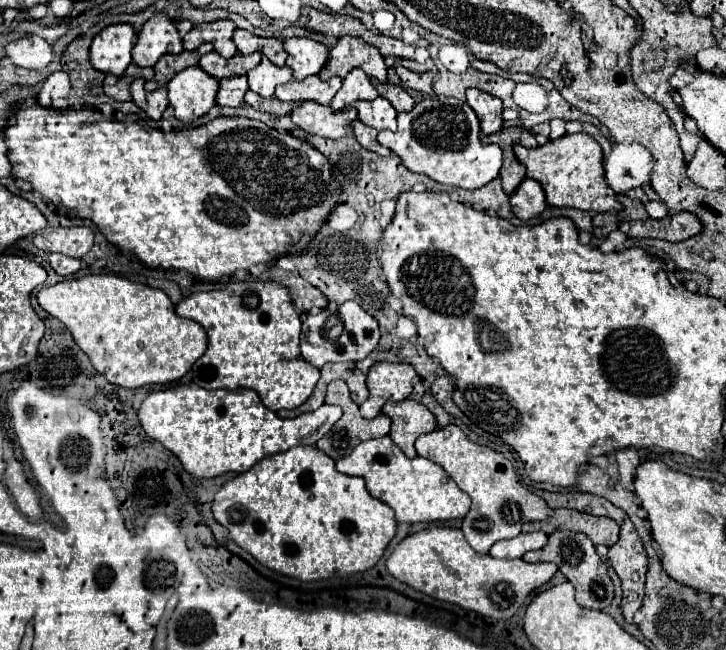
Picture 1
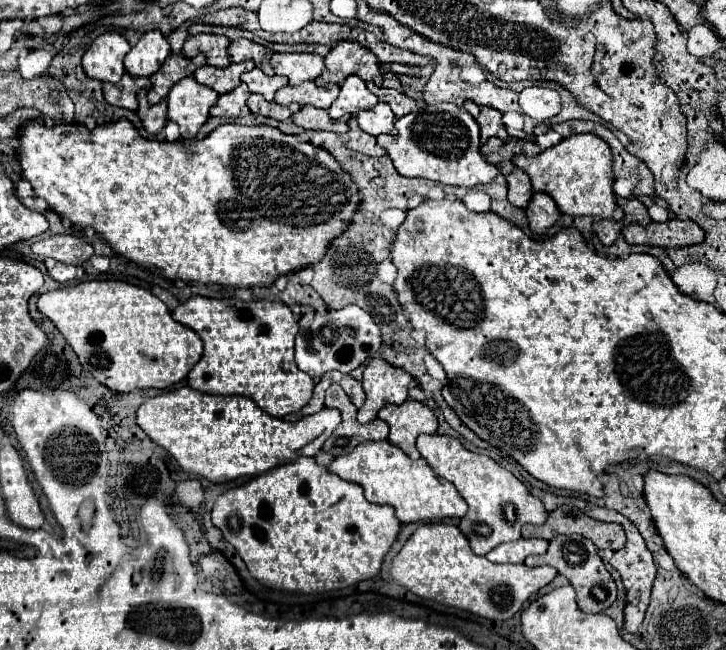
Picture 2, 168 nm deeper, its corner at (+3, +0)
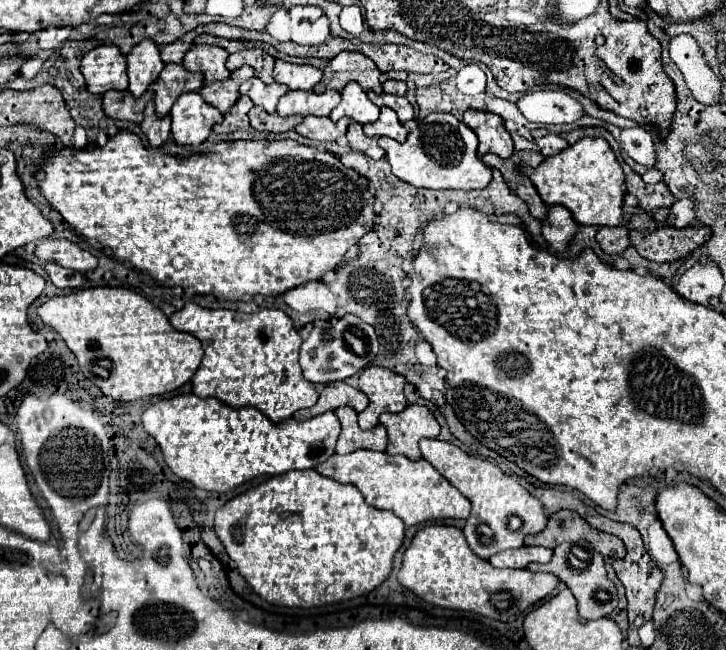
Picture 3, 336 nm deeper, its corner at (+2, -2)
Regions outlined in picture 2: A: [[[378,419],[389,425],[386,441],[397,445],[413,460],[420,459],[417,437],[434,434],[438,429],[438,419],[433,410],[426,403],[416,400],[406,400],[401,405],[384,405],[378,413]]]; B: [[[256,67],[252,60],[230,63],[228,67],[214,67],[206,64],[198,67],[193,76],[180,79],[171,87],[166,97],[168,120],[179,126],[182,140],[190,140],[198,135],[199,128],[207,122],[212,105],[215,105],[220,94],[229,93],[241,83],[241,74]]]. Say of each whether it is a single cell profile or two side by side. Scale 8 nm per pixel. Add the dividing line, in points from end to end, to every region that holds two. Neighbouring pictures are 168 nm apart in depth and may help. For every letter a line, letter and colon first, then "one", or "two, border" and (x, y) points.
A: one
B: two, border (193, 76), (198, 82), (220, 93)

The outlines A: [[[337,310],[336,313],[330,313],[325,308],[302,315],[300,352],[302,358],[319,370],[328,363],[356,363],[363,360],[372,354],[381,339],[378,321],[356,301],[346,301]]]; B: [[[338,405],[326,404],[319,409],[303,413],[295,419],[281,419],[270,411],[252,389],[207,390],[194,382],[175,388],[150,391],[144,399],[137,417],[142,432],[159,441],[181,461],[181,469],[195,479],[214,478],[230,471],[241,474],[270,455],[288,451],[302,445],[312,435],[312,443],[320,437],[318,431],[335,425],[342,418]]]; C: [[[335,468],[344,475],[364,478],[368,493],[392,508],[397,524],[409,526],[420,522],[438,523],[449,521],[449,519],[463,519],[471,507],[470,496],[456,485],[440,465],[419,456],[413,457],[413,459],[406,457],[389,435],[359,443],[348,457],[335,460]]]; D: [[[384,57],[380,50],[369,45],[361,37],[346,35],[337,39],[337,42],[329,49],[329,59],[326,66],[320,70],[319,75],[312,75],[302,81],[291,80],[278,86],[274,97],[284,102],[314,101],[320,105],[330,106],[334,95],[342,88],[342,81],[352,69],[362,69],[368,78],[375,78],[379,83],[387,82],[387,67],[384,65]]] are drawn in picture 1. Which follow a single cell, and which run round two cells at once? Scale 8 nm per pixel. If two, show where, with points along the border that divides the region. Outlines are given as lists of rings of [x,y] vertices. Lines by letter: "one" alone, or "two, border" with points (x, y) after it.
A: one
B: one
C: one
D: two, border (318, 75), (324, 80), (335, 75), (342, 80)

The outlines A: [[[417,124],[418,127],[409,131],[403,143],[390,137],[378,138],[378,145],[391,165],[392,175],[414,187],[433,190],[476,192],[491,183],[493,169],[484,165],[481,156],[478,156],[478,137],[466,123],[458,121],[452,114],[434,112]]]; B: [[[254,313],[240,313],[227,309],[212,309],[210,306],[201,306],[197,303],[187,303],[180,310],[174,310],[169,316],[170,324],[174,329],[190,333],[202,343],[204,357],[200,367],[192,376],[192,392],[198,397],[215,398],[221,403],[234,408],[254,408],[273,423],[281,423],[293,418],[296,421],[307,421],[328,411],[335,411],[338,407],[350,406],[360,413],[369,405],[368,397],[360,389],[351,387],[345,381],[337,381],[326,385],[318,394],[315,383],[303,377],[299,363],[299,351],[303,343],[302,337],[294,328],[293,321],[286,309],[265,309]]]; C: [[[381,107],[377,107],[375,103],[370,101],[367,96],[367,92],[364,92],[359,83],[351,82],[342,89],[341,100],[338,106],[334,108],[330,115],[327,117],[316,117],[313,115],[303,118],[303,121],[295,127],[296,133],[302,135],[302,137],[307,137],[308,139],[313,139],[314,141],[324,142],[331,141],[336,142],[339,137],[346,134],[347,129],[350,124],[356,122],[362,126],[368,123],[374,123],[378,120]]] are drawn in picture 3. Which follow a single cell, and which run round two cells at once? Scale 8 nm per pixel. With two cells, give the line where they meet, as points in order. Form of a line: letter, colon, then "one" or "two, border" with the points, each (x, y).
A: one
B: two, border (319, 394), (313, 404), (300, 408), (293, 417)
C: two, border (329, 115), (334, 121), (344, 116), (349, 117), (353, 121)

